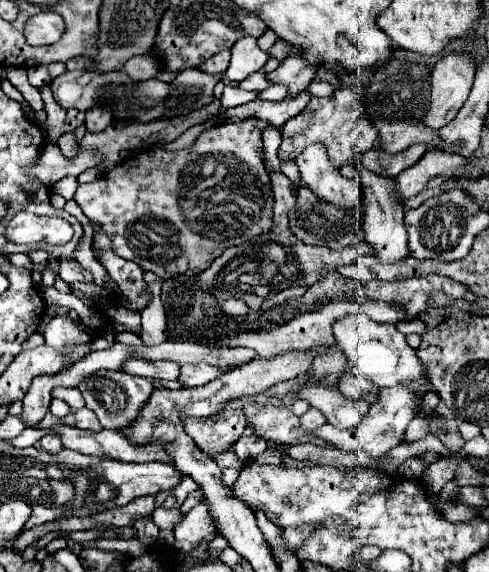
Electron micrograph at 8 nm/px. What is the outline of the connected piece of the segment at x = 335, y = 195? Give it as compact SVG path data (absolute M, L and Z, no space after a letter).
M321 143L309 145L301 155L297 155L295 163L301 171L301 181L321 199L345 209L359 207L363 203L361 183L343 177L341 169L331 163L327 149Z

